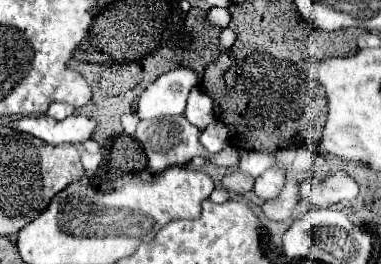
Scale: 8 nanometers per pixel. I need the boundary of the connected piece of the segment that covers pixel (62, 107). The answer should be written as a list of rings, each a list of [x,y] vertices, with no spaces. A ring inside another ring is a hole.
[[[53,102],[51,106],[49,106],[49,116],[51,118],[55,118],[55,120],[63,120],[63,118],[67,118],[67,116],[71,116],[75,112],[75,108],[71,106],[71,104],[65,104],[65,102]]]

